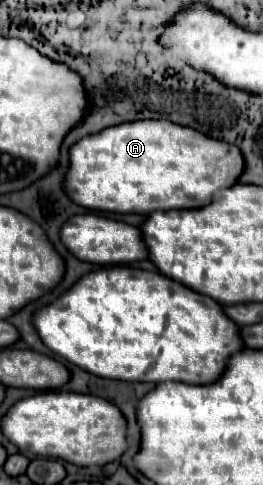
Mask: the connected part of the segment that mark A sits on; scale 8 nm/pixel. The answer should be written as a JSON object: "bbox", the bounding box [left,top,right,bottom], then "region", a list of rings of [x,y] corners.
{"bbox":[63,121,243,215],"region":[[[131,121],[107,127],[99,133],[85,135],[69,149],[69,171],[65,173],[63,191],[67,197],[87,209],[111,211],[111,213],[141,213],[147,215],[157,209],[193,209],[207,205],[213,195],[229,185],[235,185],[239,171],[243,169],[243,157],[237,147],[229,143],[207,139],[191,127],[181,127],[171,121]]]}

